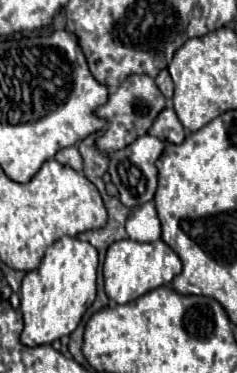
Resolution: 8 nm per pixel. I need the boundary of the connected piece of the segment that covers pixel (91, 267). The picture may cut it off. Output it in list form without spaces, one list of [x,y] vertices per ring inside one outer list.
[[[63,236],[47,248],[41,264],[27,272],[21,282],[21,314],[25,322],[21,342],[25,346],[51,344],[77,328],[81,316],[95,300],[97,264],[97,250],[79,238]]]

